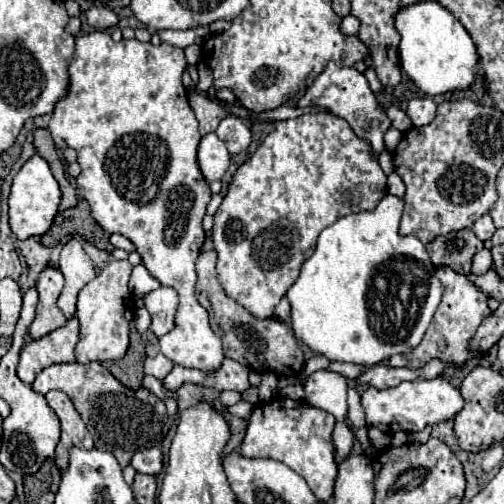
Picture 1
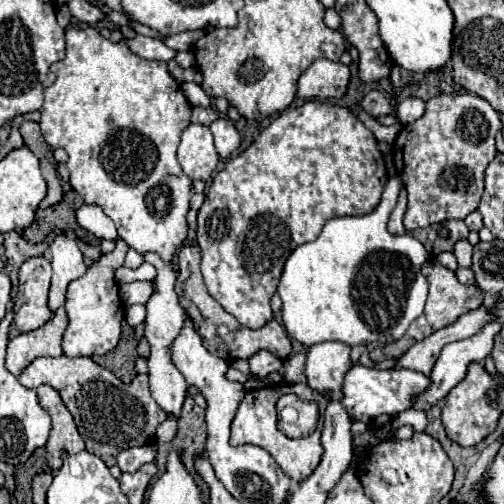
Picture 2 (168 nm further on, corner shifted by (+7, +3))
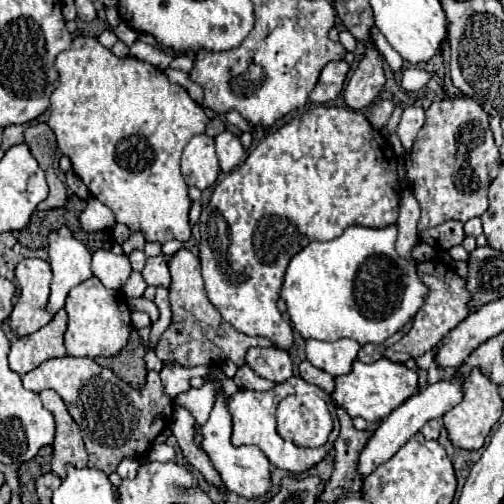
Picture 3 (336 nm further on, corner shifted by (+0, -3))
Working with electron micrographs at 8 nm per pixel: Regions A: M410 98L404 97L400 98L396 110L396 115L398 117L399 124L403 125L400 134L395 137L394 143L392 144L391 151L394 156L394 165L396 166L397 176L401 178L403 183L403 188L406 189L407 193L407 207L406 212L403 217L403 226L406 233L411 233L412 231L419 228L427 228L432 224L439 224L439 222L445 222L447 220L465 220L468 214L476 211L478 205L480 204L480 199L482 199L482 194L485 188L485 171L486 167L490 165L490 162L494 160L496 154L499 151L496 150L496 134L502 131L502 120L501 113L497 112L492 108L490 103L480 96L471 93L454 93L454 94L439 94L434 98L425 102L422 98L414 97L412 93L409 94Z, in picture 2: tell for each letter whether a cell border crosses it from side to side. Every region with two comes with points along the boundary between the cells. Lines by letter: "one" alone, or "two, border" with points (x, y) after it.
A: two, border (425, 102), (424, 111), (421, 116), (403, 125)

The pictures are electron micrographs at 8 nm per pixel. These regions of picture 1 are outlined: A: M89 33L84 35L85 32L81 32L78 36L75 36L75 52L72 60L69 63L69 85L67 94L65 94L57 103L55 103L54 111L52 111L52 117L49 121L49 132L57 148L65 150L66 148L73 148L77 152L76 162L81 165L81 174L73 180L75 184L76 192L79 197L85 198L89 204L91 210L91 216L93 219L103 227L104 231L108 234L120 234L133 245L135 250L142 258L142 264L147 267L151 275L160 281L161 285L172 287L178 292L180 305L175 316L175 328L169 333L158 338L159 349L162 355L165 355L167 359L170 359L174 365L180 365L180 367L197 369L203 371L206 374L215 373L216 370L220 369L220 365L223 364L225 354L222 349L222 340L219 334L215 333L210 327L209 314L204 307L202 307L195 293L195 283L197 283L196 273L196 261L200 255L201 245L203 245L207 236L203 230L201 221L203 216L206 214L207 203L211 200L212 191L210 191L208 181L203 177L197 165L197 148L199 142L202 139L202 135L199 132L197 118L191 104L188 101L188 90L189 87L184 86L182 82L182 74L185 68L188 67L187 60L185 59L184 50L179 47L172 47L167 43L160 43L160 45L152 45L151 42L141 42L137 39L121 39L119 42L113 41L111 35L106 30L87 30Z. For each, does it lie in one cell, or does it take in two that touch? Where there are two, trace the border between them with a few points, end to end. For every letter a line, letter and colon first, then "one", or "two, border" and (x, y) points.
A: one

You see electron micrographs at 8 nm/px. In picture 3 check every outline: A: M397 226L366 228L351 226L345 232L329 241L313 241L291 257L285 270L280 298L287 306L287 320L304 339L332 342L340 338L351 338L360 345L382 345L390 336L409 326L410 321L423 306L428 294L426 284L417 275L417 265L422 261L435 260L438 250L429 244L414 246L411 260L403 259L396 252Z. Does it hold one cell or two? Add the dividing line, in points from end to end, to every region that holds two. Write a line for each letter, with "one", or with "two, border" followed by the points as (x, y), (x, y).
A: one

